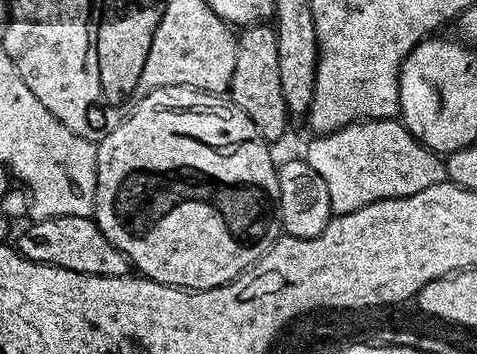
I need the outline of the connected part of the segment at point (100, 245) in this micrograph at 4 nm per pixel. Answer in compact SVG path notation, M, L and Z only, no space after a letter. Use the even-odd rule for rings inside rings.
M56 217L39 219L29 224L31 227L19 237L16 249L24 257L37 263L47 263L53 267L63 267L85 275L103 275L104 277L126 277L131 274L130 260L104 233L90 217Z

